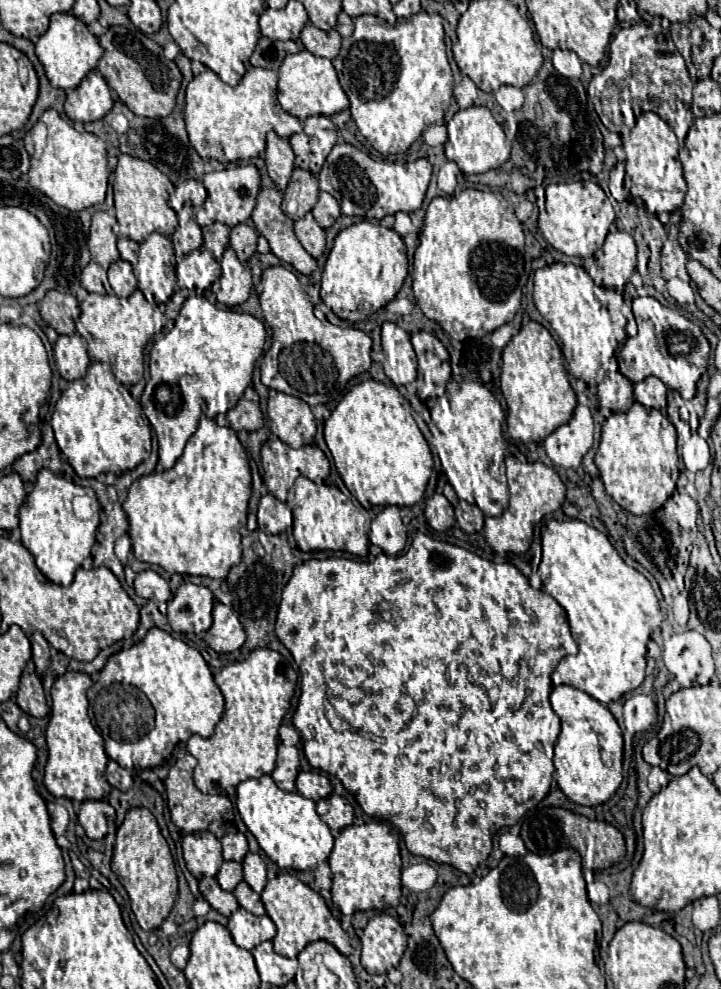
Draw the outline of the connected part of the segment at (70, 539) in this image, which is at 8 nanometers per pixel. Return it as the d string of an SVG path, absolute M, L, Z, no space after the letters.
M42 468L38 480L34 482L34 490L20 506L22 544L32 552L40 572L60 586L68 586L74 580L74 572L90 556L100 524L98 514L94 514L90 520L80 520L74 514L72 500L78 494L86 494L86 490L62 476L56 476L48 468Z

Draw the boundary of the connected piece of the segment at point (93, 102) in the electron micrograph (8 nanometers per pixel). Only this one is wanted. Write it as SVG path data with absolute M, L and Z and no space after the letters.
M90 72L72 92L68 92L64 110L74 122L94 122L100 120L112 108L110 86L106 80Z

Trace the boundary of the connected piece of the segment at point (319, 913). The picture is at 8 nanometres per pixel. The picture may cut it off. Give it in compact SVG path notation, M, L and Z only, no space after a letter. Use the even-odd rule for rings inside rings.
M278 874L274 880L268 880L268 884L262 890L262 902L266 906L266 914L272 918L272 922L278 928L278 934L274 936L274 950L286 958L296 958L306 944L314 940L326 940L334 944L344 956L350 956L352 946L342 930L340 922L332 916L328 910L324 898L308 888L304 882L300 882L296 876L290 874Z

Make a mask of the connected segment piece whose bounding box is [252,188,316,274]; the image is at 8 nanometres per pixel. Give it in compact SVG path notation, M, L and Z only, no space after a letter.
M264 188L258 194L256 208L252 212L252 222L260 234L270 242L272 254L280 260L292 264L300 274L310 274L316 268L316 260L302 248L294 236L294 222L286 218L280 208L282 192L276 188Z

